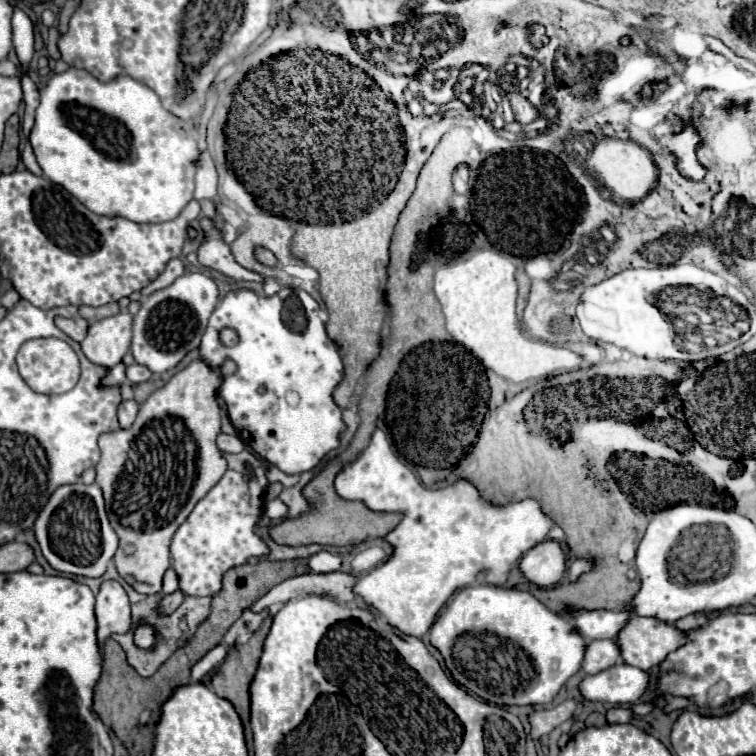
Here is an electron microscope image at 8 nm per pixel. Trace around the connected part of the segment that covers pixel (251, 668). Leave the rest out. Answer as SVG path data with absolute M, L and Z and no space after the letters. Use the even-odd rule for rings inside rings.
M234 645L226 655L226 659L220 663L220 667L216 667L210 681L214 693L228 699L236 707L242 719L242 725L246 729L246 735L250 735L250 691L248 689L260 659L260 651L258 655L254 653L256 649L244 651Z

